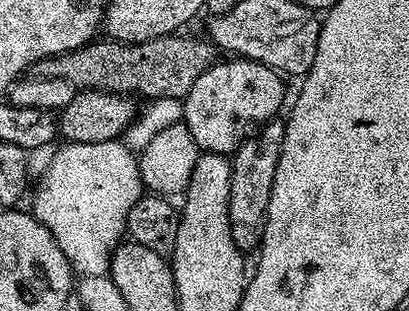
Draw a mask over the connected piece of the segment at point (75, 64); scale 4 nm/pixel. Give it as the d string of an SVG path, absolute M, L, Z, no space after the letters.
M174 33L164 35L151 41L142 43L118 43L116 41L94 41L86 43L78 51L68 51L62 55L53 55L49 59L41 59L34 63L31 71L34 76L42 79L62 79L67 81L75 89L83 91L110 91L116 95L128 95L138 97L142 95L145 101L152 101L159 98L175 98L184 100L191 85L207 73L207 69L218 62L219 51L213 43L204 39L188 39L185 33Z

